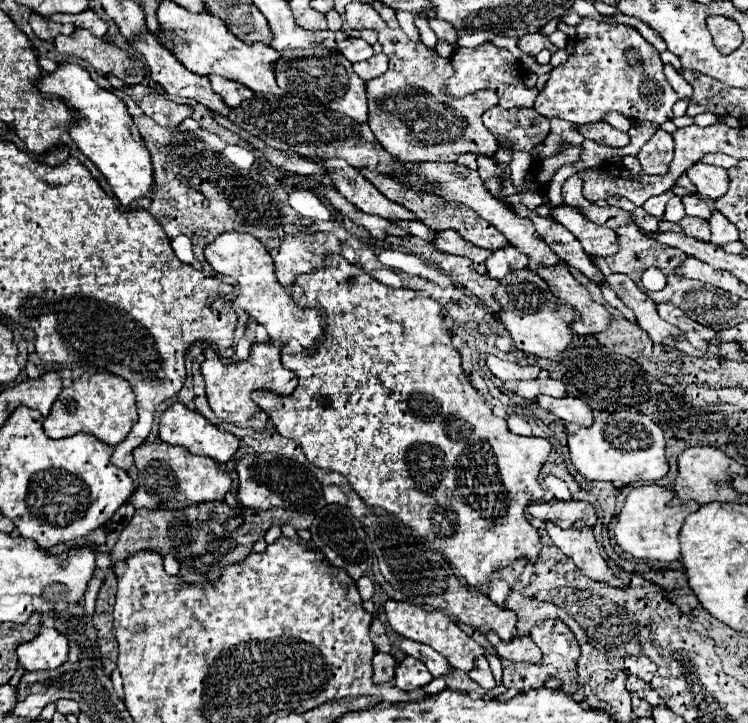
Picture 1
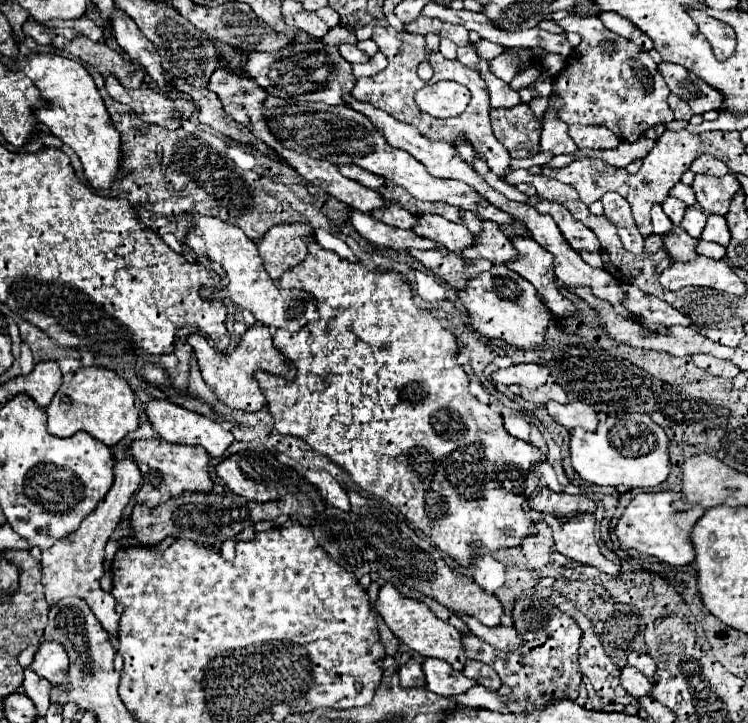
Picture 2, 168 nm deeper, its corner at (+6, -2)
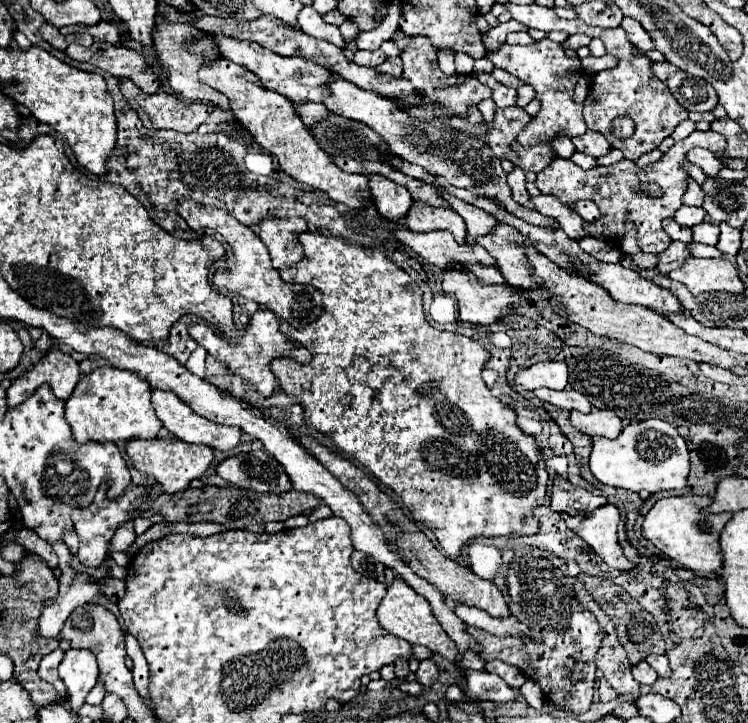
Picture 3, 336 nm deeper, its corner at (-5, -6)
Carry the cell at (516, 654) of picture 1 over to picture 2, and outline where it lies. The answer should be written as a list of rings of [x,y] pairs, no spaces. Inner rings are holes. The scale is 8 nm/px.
[[[459,614],[459,618],[467,624],[467,628],[475,634],[475,636],[479,636],[481,640],[485,640],[485,642],[489,642],[493,648],[497,648],[497,650],[503,650],[503,652],[511,652],[511,650],[517,650],[519,646],[523,646],[523,638],[517,634],[517,630],[513,628],[513,626],[493,626],[493,628],[489,628],[489,626],[485,626],[485,624],[481,624],[477,618],[473,618],[473,616],[469,616],[469,614]]]

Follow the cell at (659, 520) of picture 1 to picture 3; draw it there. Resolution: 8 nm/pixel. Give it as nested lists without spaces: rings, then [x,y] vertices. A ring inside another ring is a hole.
[[[680,496],[680,498],[662,498],[658,500],[642,522],[642,536],[650,540],[656,548],[660,548],[666,556],[686,566],[692,572],[716,572],[722,566],[722,554],[718,546],[720,532],[724,524],[732,518],[732,514],[708,514],[700,518],[700,510],[710,502],[708,496]]]

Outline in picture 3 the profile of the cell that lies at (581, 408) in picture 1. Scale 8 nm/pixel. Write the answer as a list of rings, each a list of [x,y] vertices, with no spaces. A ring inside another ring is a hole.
[[[592,408],[588,414],[570,412],[570,422],[574,428],[578,428],[582,434],[588,436],[604,436],[604,438],[616,438],[622,430],[620,418],[612,410],[598,410]]]

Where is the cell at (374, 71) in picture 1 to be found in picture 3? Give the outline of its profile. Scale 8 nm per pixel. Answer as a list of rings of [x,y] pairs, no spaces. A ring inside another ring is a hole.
[[[386,58],[386,62],[382,62],[382,66],[376,70],[380,74],[390,74],[390,76],[398,78],[402,74],[402,60],[400,58]]]

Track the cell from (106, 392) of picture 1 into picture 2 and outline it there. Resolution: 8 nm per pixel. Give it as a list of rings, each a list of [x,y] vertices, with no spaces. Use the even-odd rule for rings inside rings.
[[[81,368],[75,372],[71,382],[65,382],[55,394],[53,402],[47,406],[49,432],[59,438],[69,438],[75,432],[83,430],[95,440],[115,446],[129,432],[139,426],[139,410],[135,406],[135,394],[127,380],[109,368]]]

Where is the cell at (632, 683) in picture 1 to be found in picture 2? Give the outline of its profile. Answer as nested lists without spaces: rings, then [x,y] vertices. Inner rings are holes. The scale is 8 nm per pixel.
[[[629,664],[621,670],[621,686],[635,698],[647,696],[651,690],[651,682],[637,668],[633,668]]]

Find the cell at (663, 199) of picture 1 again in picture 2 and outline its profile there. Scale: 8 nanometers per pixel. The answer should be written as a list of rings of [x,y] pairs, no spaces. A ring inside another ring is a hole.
[[[655,204],[651,210],[651,220],[653,220],[653,232],[659,236],[665,236],[669,230],[675,228],[675,224],[665,216],[665,212],[661,210],[661,204]]]

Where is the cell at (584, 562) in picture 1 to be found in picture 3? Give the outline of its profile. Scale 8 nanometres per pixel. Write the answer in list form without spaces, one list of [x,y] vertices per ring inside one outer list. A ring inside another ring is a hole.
[[[606,504],[586,516],[576,516],[574,520],[582,520],[574,528],[576,536],[582,538],[592,548],[592,552],[596,556],[600,556],[610,568],[614,568],[614,570],[632,570],[634,568],[634,564],[622,554],[622,548],[618,546],[616,526],[618,526],[620,514],[618,514],[616,506]]]

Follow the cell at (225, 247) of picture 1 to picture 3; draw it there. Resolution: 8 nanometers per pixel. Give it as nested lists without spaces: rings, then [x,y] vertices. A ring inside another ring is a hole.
[[[184,200],[180,204],[178,212],[196,234],[200,234],[202,228],[210,228],[210,230],[218,232],[230,244],[234,258],[236,258],[236,274],[232,278],[232,286],[234,286],[236,294],[240,294],[248,300],[254,300],[262,310],[274,312],[280,320],[292,324],[294,328],[304,328],[324,314],[320,290],[316,290],[312,286],[282,282],[278,272],[272,268],[268,250],[264,250],[264,242],[260,242],[258,234],[252,228],[240,224],[236,218],[232,218],[230,214],[226,214],[214,206],[200,206],[200,204],[188,202],[188,200]]]

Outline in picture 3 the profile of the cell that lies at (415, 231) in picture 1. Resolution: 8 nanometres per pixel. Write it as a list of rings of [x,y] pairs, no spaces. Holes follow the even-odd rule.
[[[382,176],[370,178],[370,190],[374,198],[374,206],[380,216],[390,222],[402,222],[412,206],[412,196],[404,186],[398,186]]]

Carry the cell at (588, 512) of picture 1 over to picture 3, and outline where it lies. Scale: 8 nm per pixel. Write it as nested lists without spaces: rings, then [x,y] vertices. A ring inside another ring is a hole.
[[[556,476],[552,484],[552,510],[554,512],[566,512],[566,514],[588,514],[600,506],[606,504],[606,498],[592,494],[580,486],[570,484],[568,480]]]

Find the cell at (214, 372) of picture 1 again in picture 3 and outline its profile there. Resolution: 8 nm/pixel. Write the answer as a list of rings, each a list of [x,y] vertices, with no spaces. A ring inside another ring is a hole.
[[[258,310],[250,318],[250,324],[248,324],[248,328],[244,332],[244,338],[240,342],[236,342],[236,344],[230,344],[228,340],[220,338],[206,324],[194,324],[188,332],[210,356],[214,356],[216,360],[226,364],[230,374],[236,374],[242,380],[246,380],[262,398],[270,398],[274,394],[274,374],[270,372],[270,362],[272,360],[276,360],[276,358],[292,358],[292,360],[296,360],[300,364],[310,364],[310,352],[302,344],[288,340],[278,330],[278,324],[280,324],[278,318],[270,310]]]

